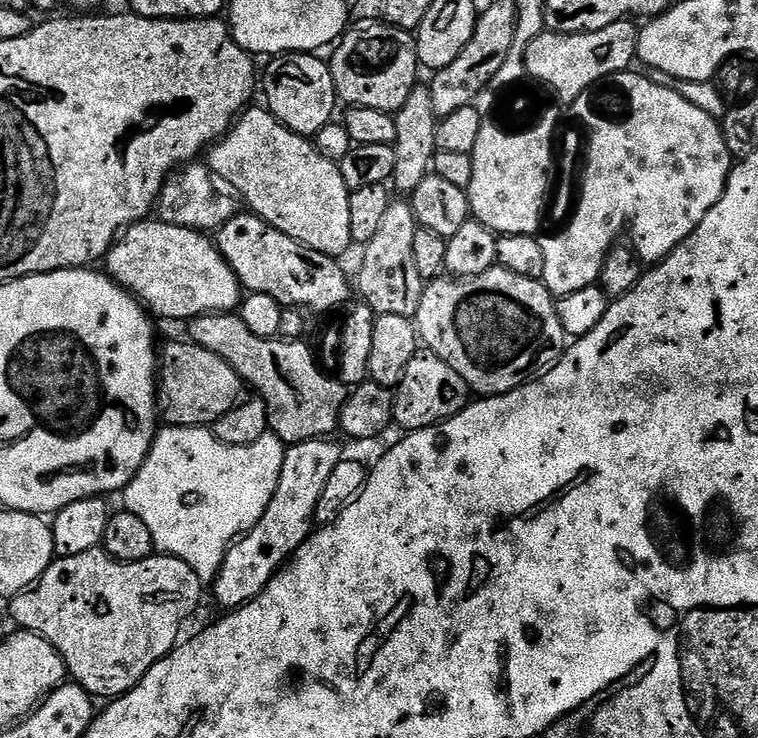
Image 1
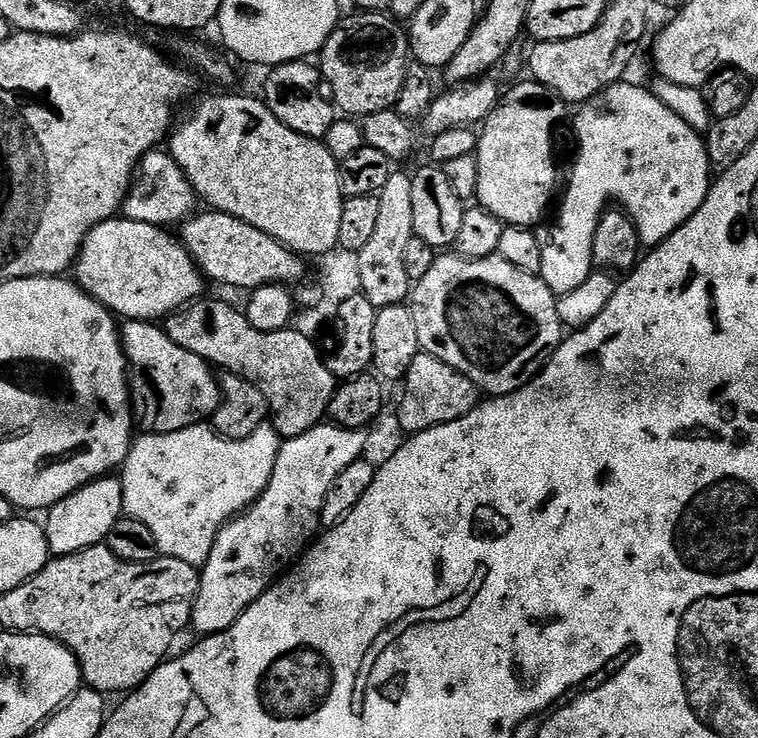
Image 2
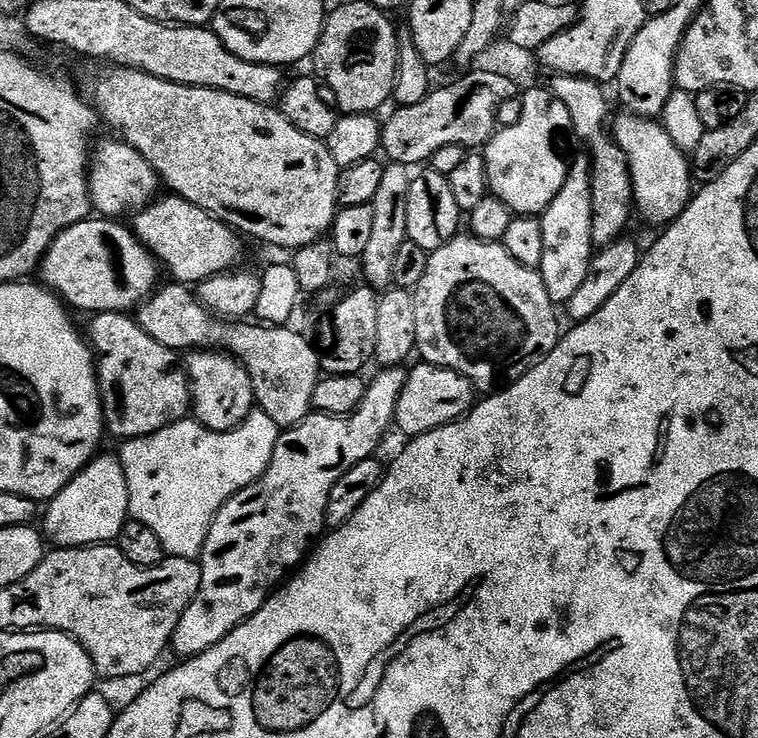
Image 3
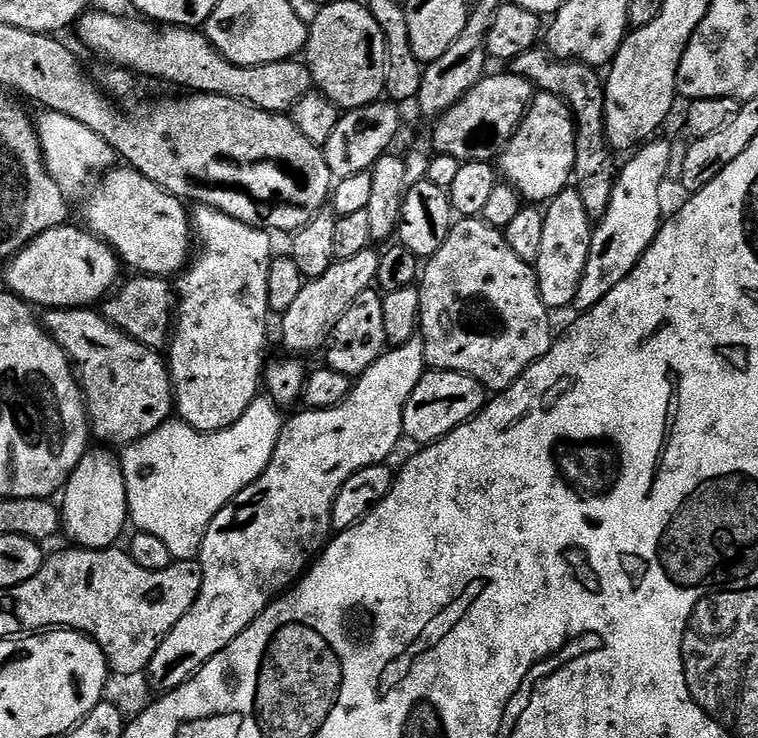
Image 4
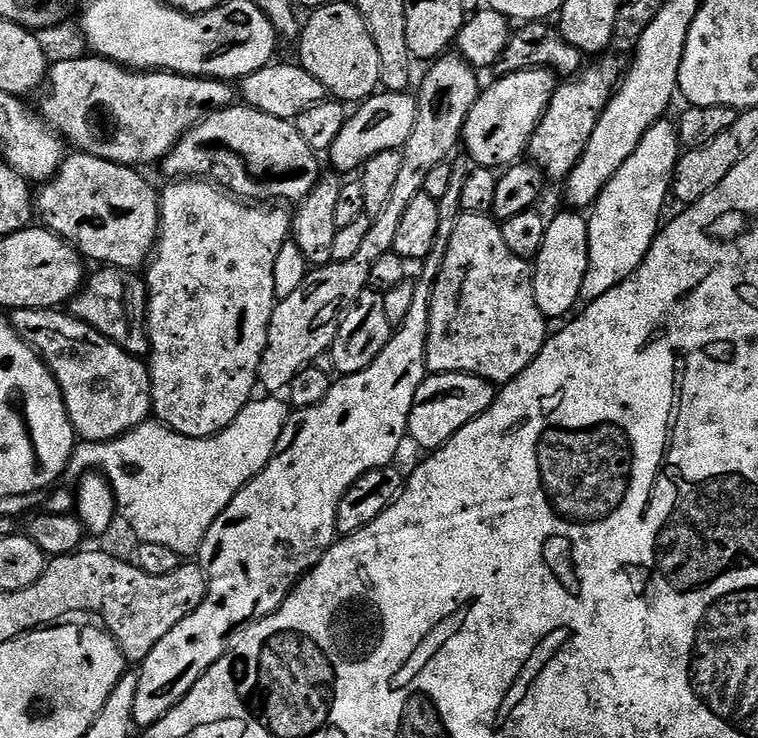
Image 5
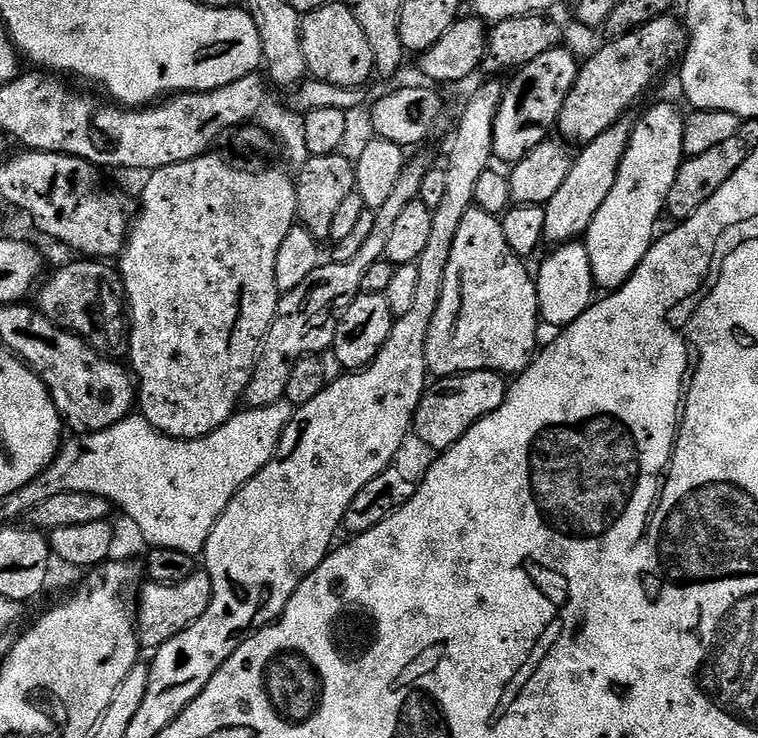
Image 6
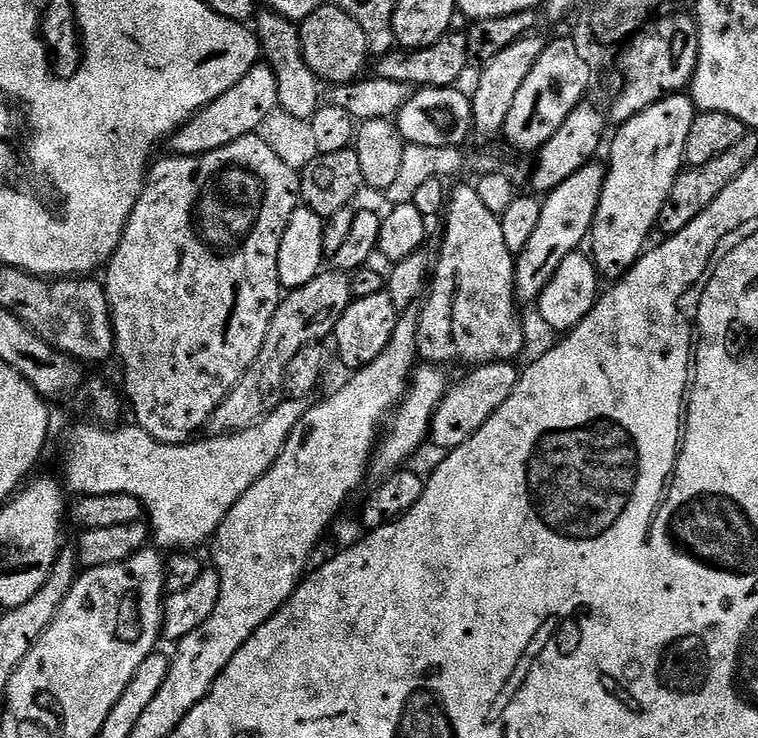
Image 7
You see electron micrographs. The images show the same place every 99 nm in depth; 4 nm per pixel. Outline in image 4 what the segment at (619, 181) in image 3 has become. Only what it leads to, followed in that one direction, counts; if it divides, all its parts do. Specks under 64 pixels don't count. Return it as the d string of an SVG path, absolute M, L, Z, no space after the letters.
M544 46L518 54L518 58L510 61L510 72L511 75L526 78L532 83L533 89L560 97L571 109L572 119L576 121L574 187L582 198L582 206L586 206L589 220L600 221L610 206L618 175L618 163L615 160L617 157L606 134L605 77L589 64L583 64L580 60L562 60Z

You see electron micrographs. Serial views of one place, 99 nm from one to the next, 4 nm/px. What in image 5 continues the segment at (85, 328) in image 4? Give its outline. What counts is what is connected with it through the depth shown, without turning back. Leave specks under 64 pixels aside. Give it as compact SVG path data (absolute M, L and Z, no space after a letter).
M55 308L11 309L12 328L47 364L60 387L77 437L88 444L119 440L153 415L147 363L110 342L86 322Z

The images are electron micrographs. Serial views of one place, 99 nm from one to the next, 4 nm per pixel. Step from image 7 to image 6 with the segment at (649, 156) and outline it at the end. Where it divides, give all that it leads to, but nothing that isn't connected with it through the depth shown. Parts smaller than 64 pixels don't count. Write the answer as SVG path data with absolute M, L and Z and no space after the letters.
M656 104L637 124L631 125L632 137L620 163L618 178L606 202L594 214L586 233L590 270L595 287L600 290L620 288L638 270L657 235L656 223L666 212L670 186L686 157L682 150L685 113L672 104Z

